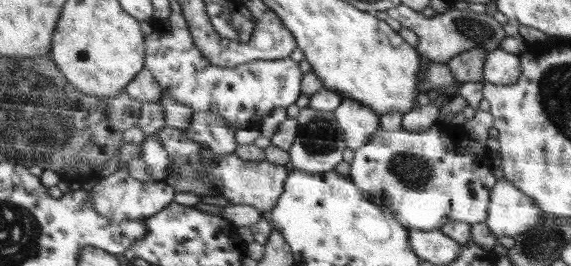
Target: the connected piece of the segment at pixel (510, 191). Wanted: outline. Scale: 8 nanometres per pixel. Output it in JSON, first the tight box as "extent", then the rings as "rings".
{"extent":[485,181,545,237],"rings":[[[501,181],[491,191],[485,223],[497,237],[521,237],[525,231],[540,223],[545,212],[536,200],[522,192],[515,184]]]}

